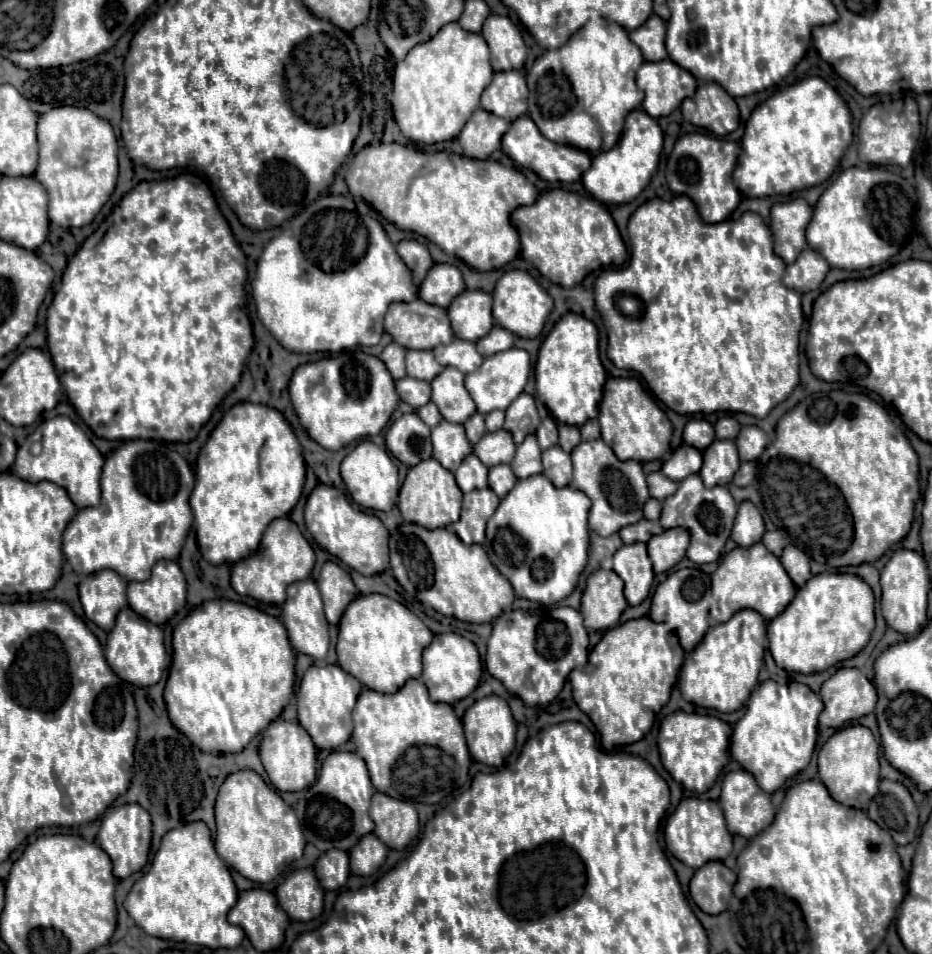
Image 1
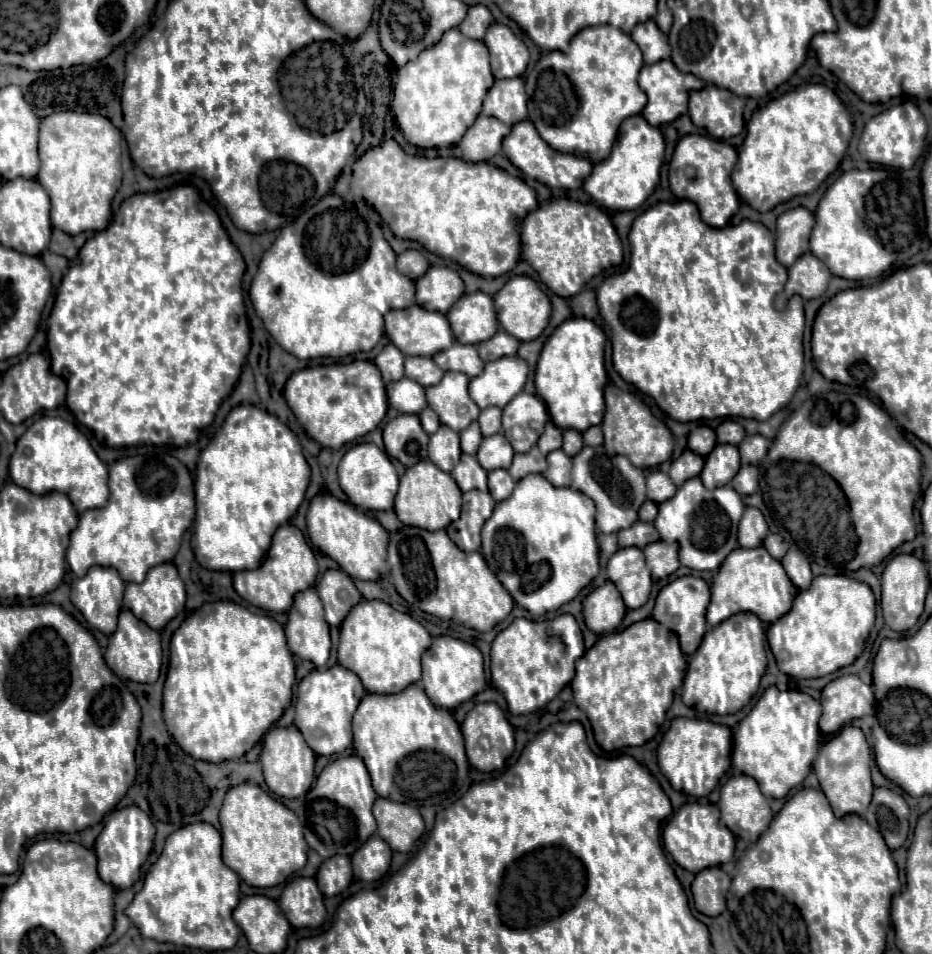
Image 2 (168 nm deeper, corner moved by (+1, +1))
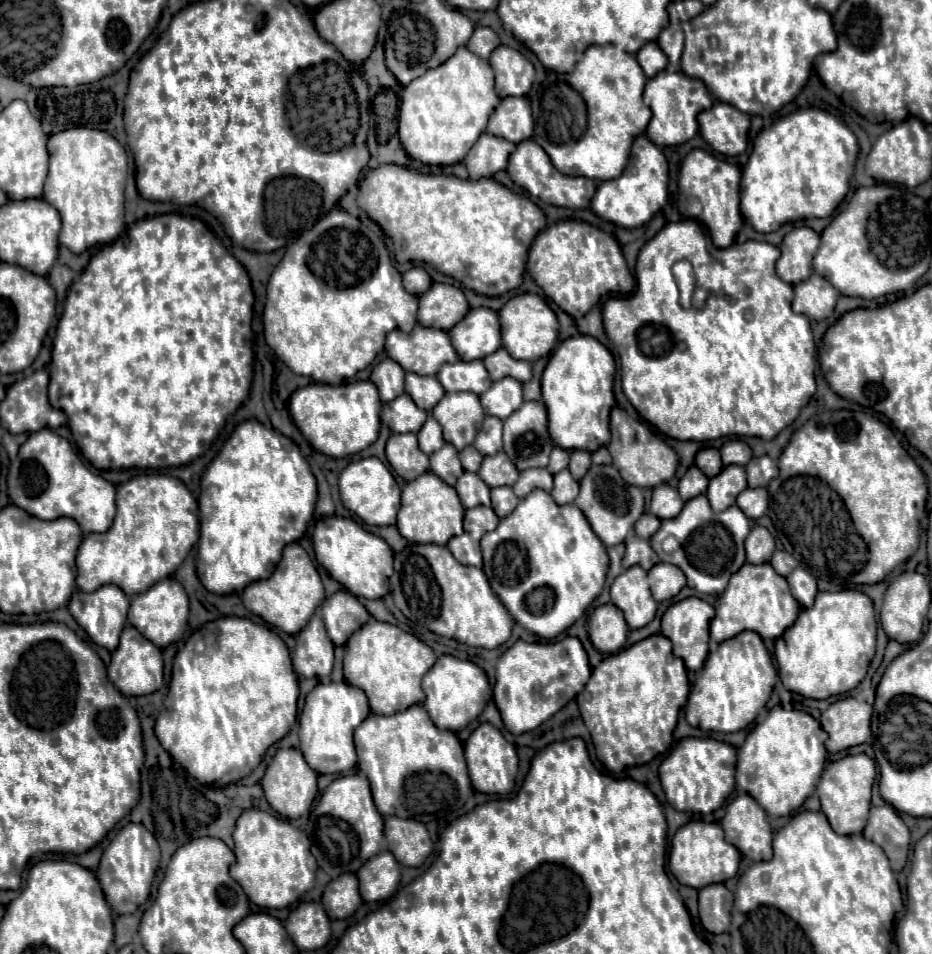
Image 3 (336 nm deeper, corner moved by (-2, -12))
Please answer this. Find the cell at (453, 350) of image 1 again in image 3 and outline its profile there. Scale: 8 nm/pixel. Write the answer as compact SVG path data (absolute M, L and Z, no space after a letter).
M482 361L446 363L436 375L446 391L472 391L482 395L492 385Z

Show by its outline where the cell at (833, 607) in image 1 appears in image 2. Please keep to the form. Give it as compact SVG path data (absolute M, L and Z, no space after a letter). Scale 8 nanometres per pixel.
M817 576L809 590L801 590L793 608L767 630L769 648L781 672L795 678L827 676L855 662L875 624L875 596L871 588L847 576Z

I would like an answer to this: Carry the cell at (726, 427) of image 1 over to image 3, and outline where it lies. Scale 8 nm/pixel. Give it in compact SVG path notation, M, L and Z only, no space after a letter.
M732 439L728 443L724 443L722 451L722 463L724 465L746 465L752 459L752 449L740 441L740 439Z

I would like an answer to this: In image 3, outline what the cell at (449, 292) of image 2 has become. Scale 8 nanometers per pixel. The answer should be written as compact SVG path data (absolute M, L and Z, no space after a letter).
M432 283L432 287L420 295L418 323L424 327L436 327L450 331L468 313L468 301L462 289L444 283Z

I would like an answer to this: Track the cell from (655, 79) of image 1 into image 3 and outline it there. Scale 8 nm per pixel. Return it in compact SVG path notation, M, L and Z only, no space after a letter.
M660 71L660 75L648 79L644 89L644 103L652 111L652 121L648 123L646 135L658 147L676 147L690 141L698 133L696 117L700 111L712 107L714 99L700 79L692 79L680 71Z

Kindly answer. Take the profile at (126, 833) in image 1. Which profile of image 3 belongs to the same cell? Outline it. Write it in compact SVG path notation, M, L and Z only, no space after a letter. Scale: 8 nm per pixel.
M128 823L118 831L118 835L112 839L108 849L104 851L100 859L100 867L96 871L100 879L100 887L106 895L106 901L116 915L134 913L150 897L150 887L154 881L158 863L160 863L160 847L156 843L156 837L144 825Z

